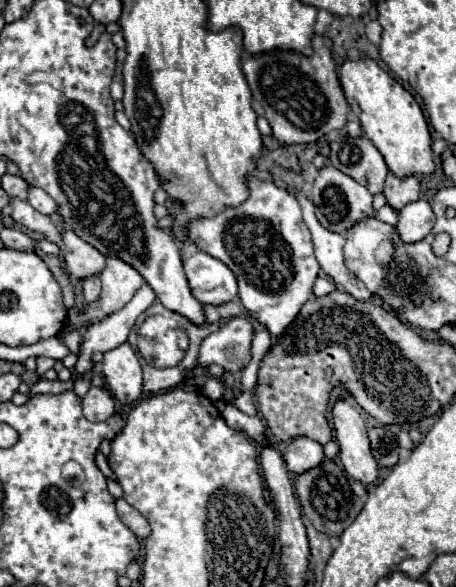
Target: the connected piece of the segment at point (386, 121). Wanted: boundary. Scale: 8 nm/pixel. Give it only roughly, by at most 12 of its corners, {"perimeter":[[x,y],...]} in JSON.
{"perimeter":[[371,58],[339,84],[391,172],[431,174],[421,106]]}

